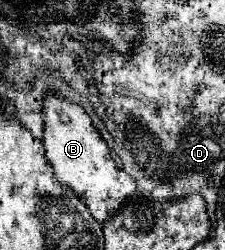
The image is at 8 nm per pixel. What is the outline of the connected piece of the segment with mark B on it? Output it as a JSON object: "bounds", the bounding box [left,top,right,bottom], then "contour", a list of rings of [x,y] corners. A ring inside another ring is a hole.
{"bounds":[41,94,135,220],"contour":[[[47,94],[41,112],[45,116],[41,144],[45,148],[45,158],[53,166],[55,178],[77,192],[95,220],[109,220],[135,192],[135,180],[117,168],[101,132],[93,126],[93,120],[83,106],[69,102],[59,94]]]}

